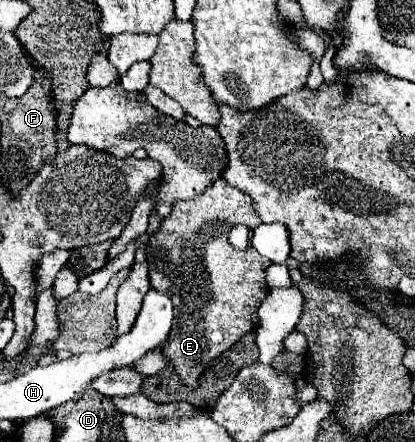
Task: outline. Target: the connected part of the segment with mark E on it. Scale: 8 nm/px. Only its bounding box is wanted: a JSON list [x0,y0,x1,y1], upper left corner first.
[147,179,269,389]

